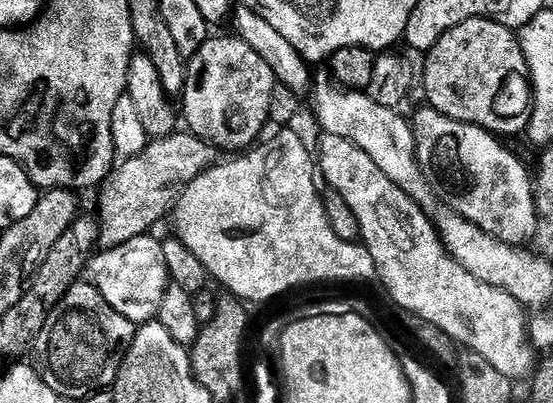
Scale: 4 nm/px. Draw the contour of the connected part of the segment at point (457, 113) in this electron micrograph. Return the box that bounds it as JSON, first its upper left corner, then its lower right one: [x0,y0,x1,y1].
[421,18,533,136]

